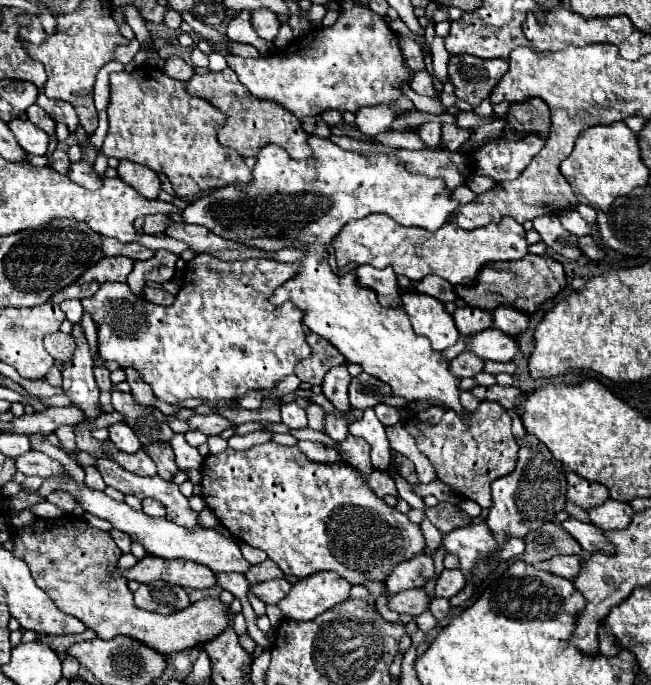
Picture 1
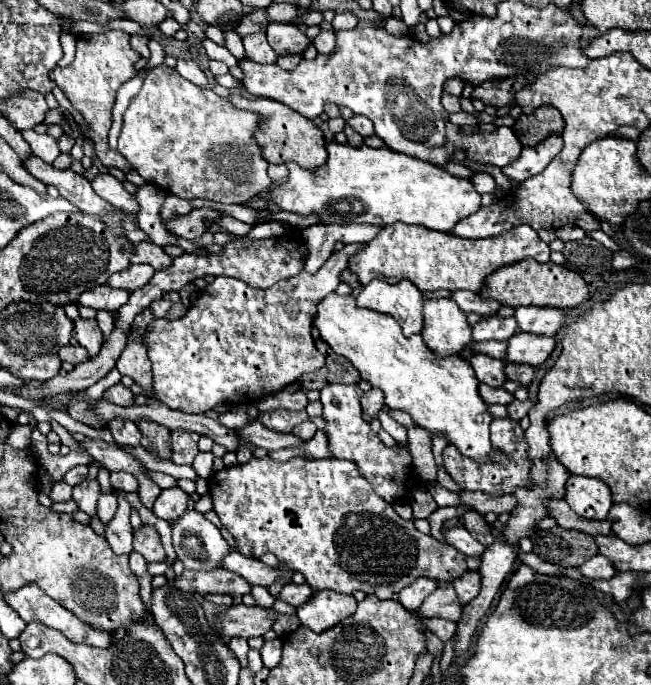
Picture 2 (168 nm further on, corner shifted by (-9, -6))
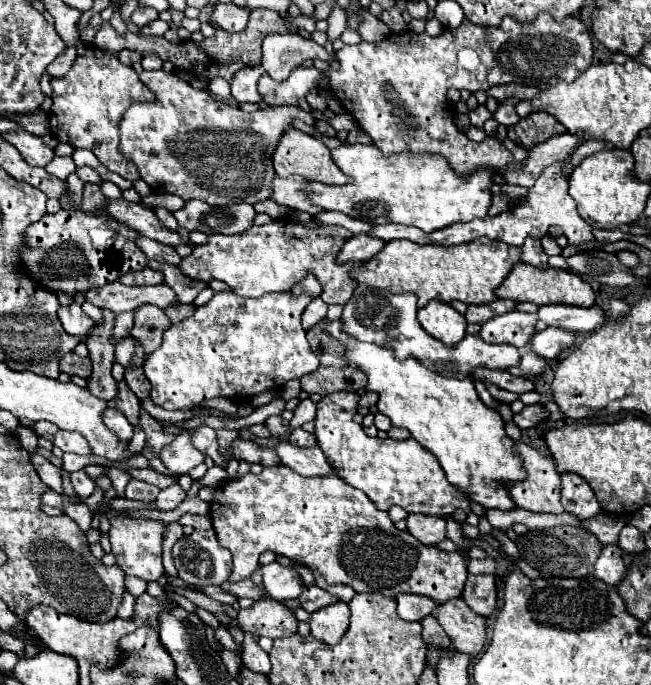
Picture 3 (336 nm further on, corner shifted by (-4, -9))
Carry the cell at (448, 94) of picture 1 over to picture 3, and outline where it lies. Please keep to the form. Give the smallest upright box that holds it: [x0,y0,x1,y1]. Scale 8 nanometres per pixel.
[468,106,492,128]

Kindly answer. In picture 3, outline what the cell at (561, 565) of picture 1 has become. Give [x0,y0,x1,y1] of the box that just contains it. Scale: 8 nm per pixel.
[594,544,626,586]

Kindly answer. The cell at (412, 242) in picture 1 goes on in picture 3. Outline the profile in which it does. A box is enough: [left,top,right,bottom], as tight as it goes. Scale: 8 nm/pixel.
[350,238,548,308]

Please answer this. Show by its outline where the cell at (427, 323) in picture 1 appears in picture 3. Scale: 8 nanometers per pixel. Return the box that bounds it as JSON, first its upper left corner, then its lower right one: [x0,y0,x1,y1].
[418,300,468,346]

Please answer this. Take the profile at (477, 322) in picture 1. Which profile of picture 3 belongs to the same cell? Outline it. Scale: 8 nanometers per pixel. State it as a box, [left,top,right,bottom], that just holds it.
[480,310,536,348]

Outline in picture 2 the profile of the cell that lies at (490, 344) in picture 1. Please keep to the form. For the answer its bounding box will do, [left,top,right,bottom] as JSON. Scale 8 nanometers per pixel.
[507,333,555,365]

